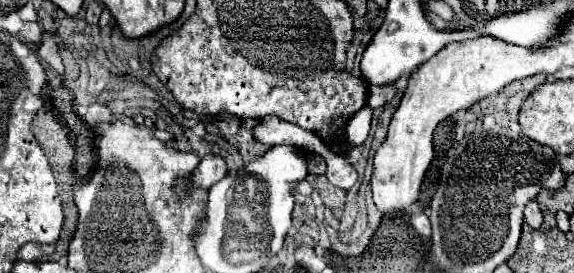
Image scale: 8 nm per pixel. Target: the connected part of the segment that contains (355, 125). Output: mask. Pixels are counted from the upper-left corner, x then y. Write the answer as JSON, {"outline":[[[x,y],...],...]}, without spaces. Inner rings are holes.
{"outline":[[[363,106],[347,122],[347,128],[345,128],[347,142],[353,144],[353,146],[361,146],[365,142],[367,134],[369,134],[369,124],[371,124],[371,108],[369,106]]]}

